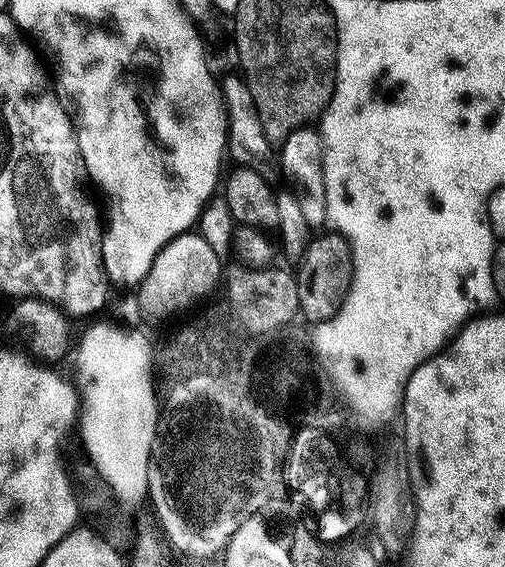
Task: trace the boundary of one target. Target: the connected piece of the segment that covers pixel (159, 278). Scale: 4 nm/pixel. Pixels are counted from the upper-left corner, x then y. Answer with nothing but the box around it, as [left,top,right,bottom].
[136,231,216,320]

